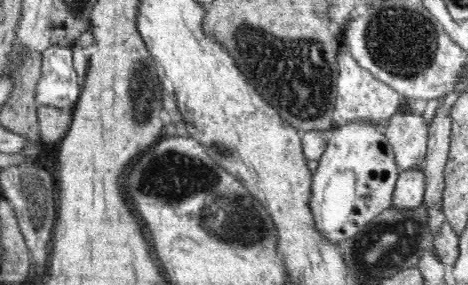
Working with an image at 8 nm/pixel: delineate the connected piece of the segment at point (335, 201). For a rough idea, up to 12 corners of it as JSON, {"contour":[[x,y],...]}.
{"contour":[[372,123],[332,128],[309,211],[341,246],[393,206],[401,171]]}

